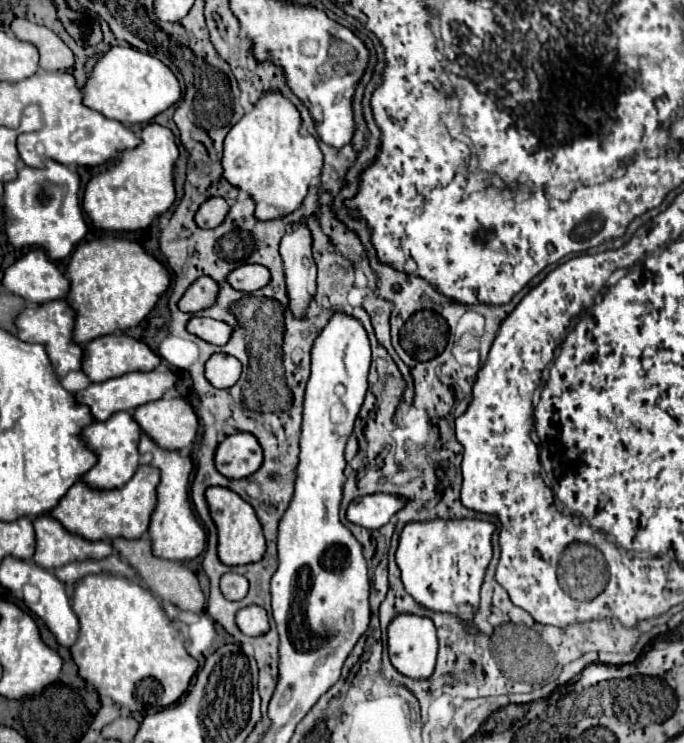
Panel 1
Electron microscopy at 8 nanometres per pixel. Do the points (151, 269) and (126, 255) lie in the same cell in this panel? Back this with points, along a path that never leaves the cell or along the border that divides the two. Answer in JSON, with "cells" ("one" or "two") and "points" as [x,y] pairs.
{"cells":"one","points":[[140,262]]}

